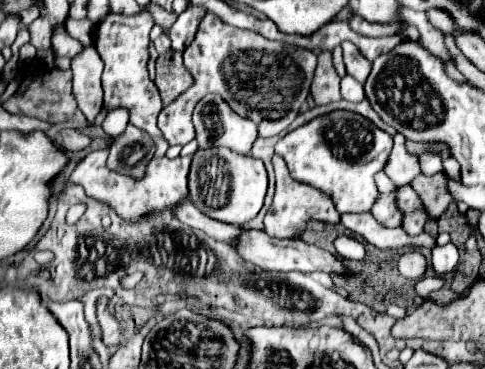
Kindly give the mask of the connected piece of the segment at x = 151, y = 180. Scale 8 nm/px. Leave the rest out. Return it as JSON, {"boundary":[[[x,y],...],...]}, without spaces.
{"boundary":[[[107,150],[89,152],[89,156],[85,156],[75,166],[71,180],[75,184],[81,184],[85,188],[87,196],[107,202],[111,208],[115,208],[115,212],[119,216],[123,216],[127,220],[137,220],[149,212],[173,208],[175,204],[185,200],[189,194],[187,192],[187,172],[189,172],[191,158],[187,158],[187,156],[177,156],[173,160],[169,160],[165,156],[153,158],[147,164],[143,178],[127,178],[125,174],[115,174],[115,170],[109,170],[105,162],[107,162]]]}

